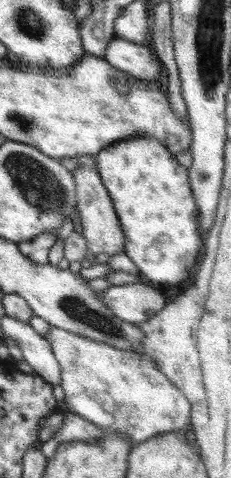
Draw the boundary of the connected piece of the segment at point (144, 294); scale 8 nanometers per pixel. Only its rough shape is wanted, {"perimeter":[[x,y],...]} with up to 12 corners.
{"perimeter":[[145,280],[113,285],[99,297],[115,317],[134,324],[167,305]]}

